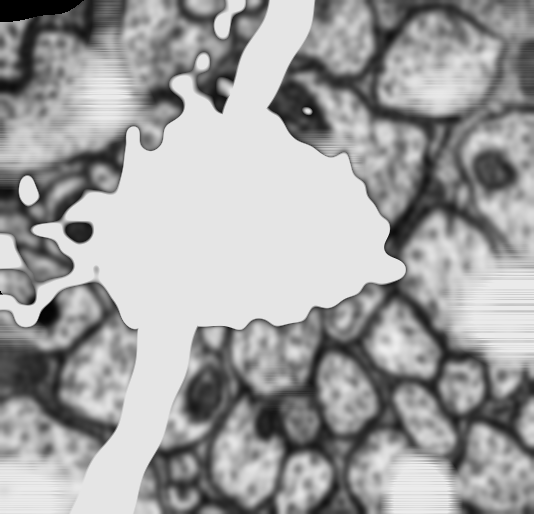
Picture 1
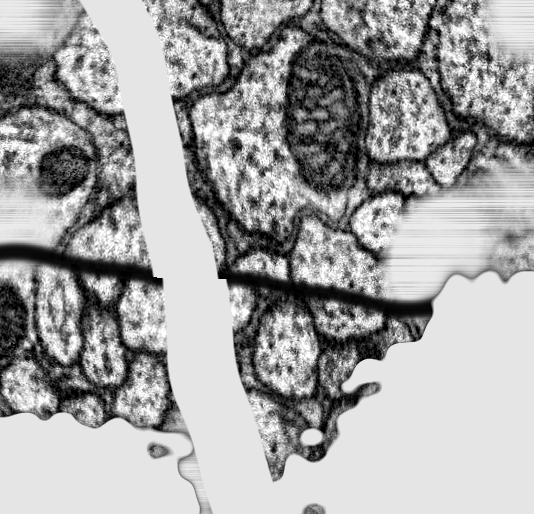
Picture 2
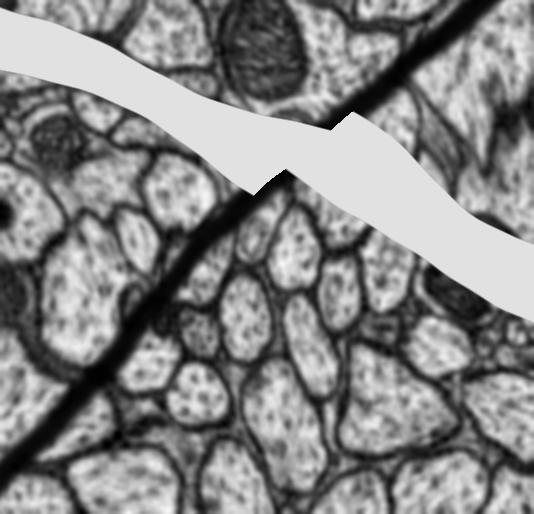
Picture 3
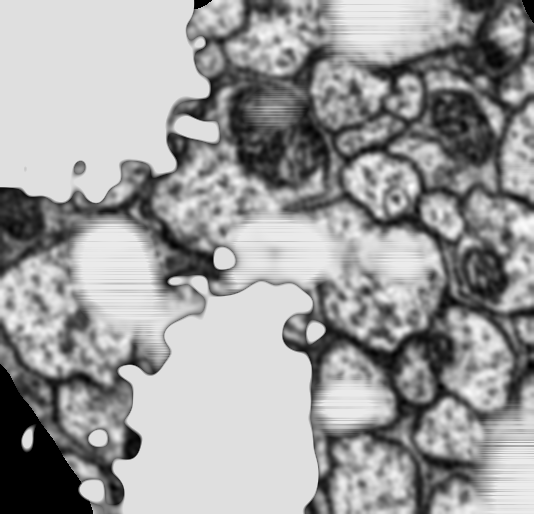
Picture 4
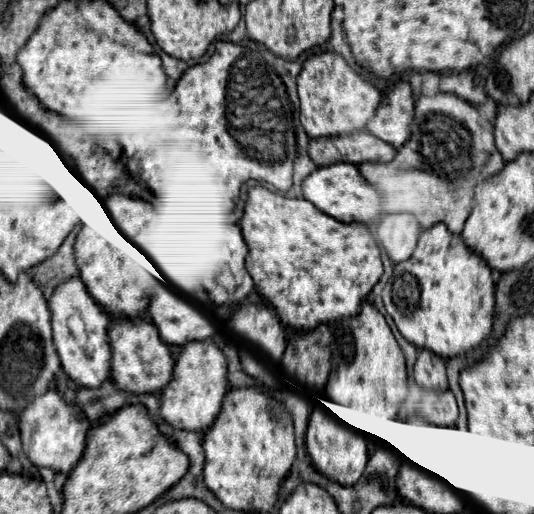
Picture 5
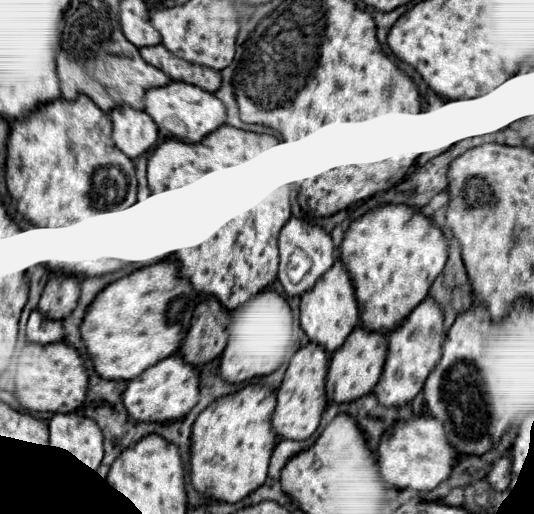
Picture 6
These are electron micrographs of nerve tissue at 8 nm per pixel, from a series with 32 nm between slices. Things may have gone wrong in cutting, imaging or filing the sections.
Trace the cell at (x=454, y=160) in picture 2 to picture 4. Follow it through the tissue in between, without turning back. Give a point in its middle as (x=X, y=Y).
(x=407, y=102)

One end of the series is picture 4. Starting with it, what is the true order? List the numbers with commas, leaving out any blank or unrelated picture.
4, 6, 1, 3, 5, 2

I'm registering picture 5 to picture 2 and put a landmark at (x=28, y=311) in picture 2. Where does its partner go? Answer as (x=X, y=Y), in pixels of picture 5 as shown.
(x=46, y=339)

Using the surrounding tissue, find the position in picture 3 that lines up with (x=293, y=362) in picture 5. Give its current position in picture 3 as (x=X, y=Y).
(x=212, y=329)

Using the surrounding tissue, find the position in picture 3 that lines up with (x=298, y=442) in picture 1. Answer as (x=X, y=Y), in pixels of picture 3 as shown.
(x=195, y=355)

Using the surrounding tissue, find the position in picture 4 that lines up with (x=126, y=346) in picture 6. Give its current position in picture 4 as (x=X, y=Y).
(x=481, y=379)

